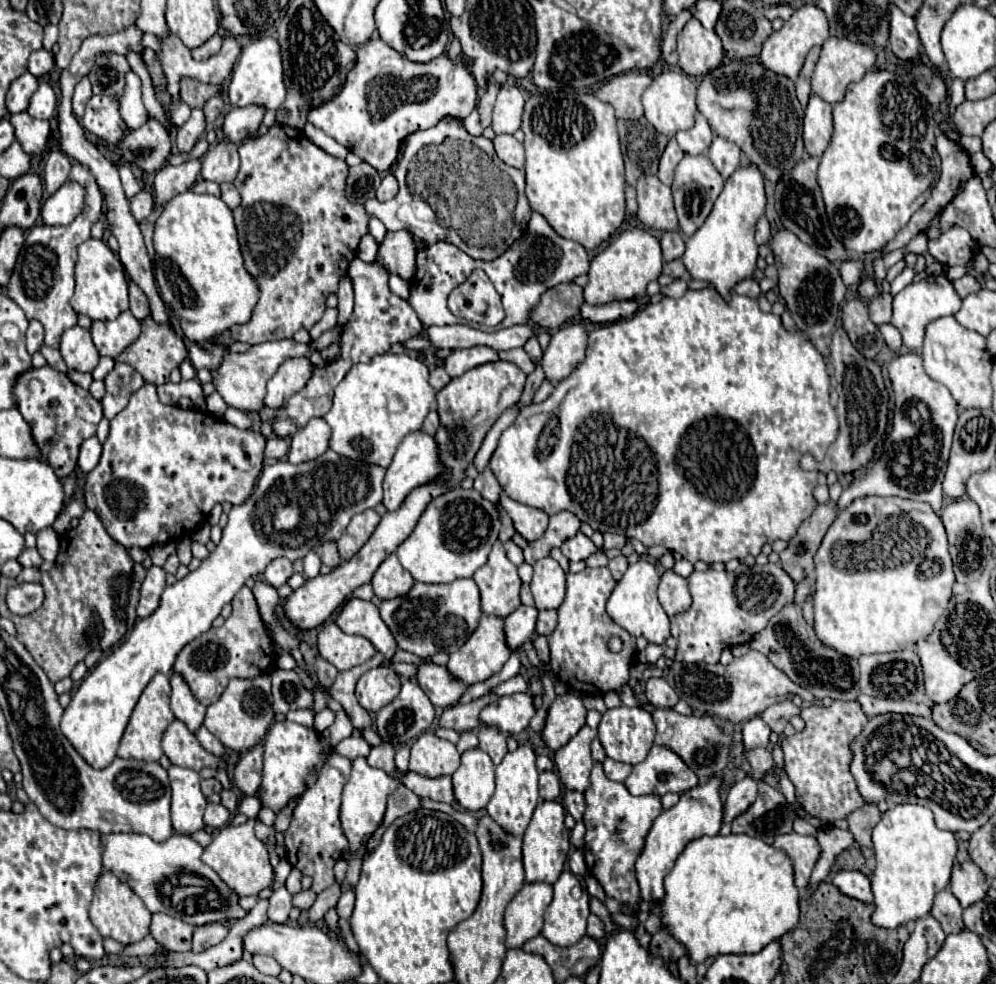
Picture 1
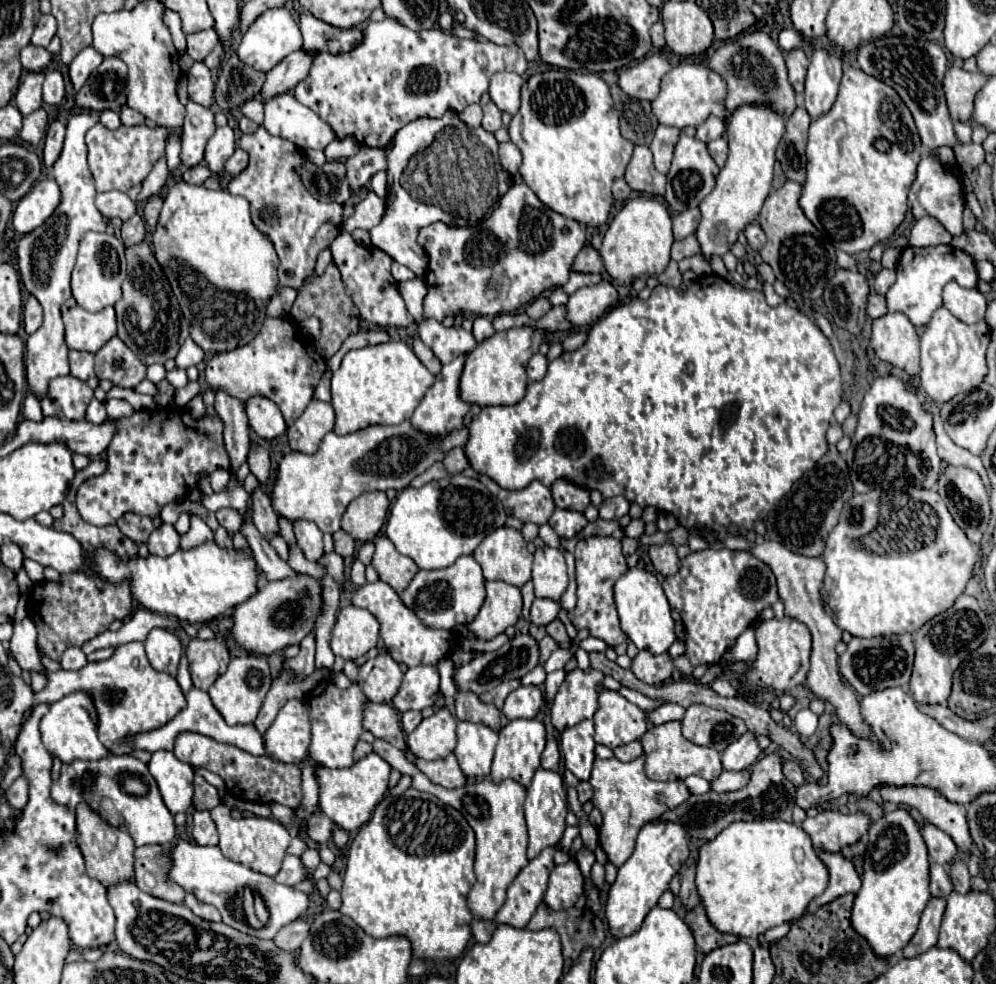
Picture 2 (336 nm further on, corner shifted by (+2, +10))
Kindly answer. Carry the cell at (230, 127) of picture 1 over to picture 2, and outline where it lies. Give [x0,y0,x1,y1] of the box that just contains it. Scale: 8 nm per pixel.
[261,49,313,101]

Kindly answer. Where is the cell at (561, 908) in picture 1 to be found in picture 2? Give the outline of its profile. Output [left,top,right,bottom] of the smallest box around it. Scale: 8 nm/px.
[545,859,583,911]

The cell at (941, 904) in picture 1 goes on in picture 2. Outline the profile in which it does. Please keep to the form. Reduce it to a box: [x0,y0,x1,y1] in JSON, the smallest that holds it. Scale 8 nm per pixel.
[931,863,953,899]

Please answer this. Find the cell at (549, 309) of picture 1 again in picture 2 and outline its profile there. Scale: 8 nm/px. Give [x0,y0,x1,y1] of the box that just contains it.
[571,245,603,273]

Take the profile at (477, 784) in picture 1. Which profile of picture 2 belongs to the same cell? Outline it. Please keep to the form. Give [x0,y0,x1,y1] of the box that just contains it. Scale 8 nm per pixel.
[455,721,497,779]

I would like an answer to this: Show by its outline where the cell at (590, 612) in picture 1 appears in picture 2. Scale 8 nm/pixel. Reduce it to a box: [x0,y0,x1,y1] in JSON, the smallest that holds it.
[569,537,629,647]

